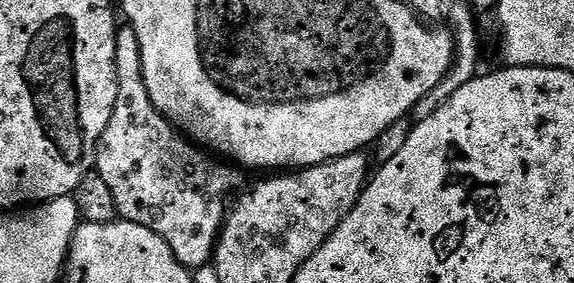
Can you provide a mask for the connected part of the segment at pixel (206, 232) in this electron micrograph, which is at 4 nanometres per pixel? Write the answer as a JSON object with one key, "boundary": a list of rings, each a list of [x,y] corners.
{"boundary":[[[128,25],[119,26],[116,37],[116,77],[116,109],[112,109],[112,121],[108,121],[108,129],[104,129],[98,143],[97,173],[112,189],[116,209],[125,222],[144,225],[144,229],[164,237],[168,249],[176,253],[176,261],[184,266],[207,266],[226,222],[226,198],[243,190],[243,172],[211,157],[152,105],[142,76],[142,51],[136,33]]]}

